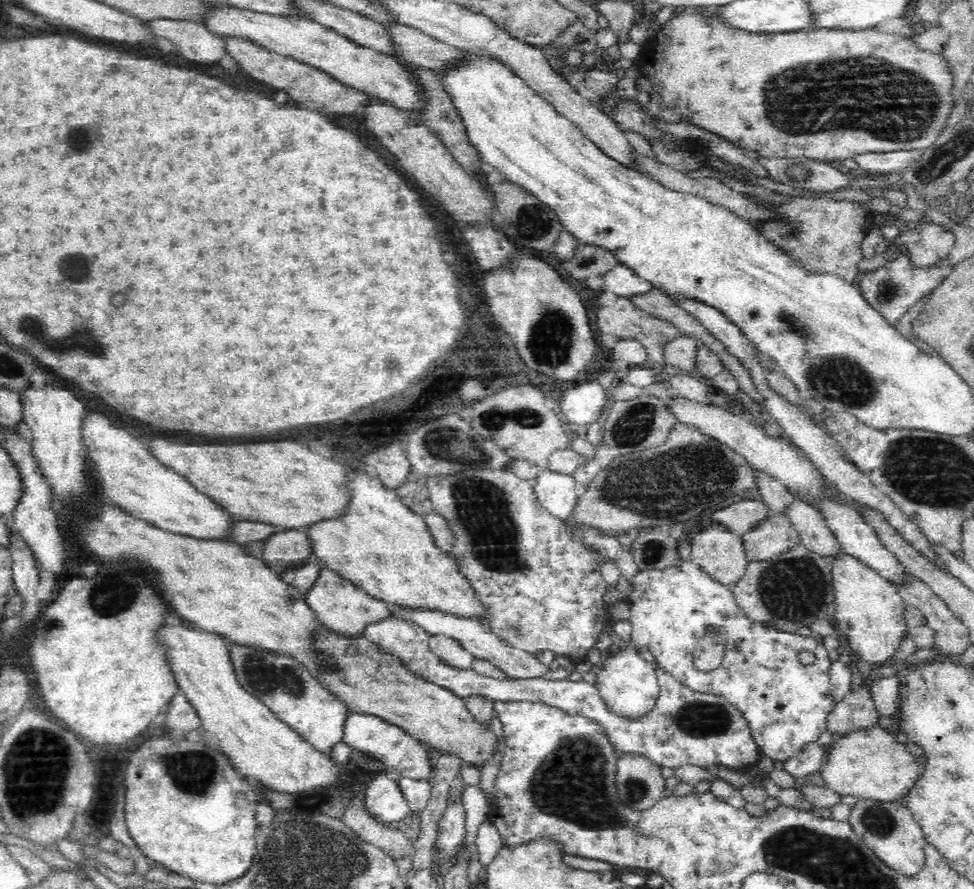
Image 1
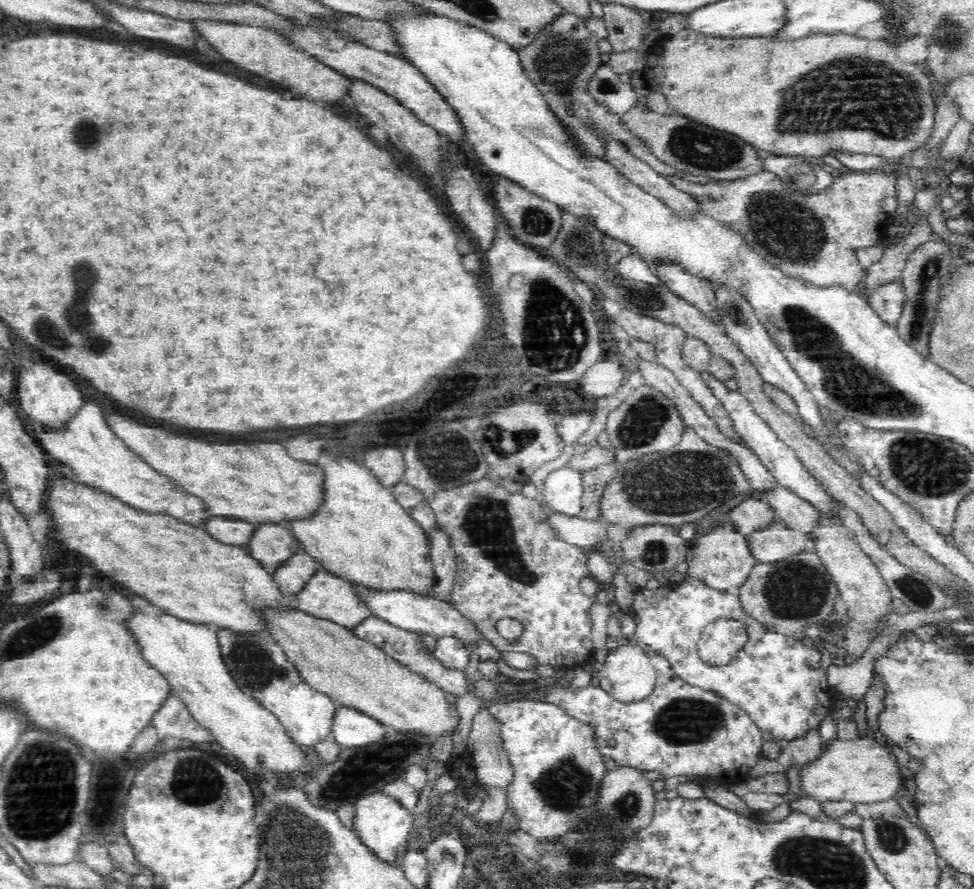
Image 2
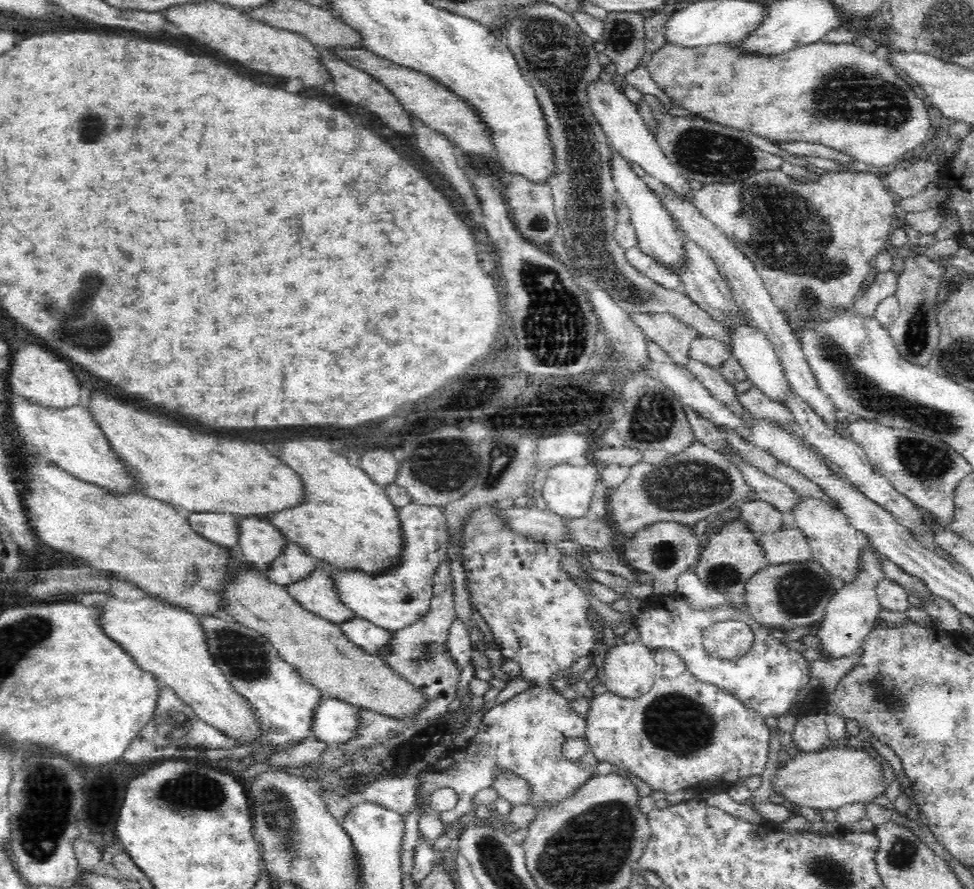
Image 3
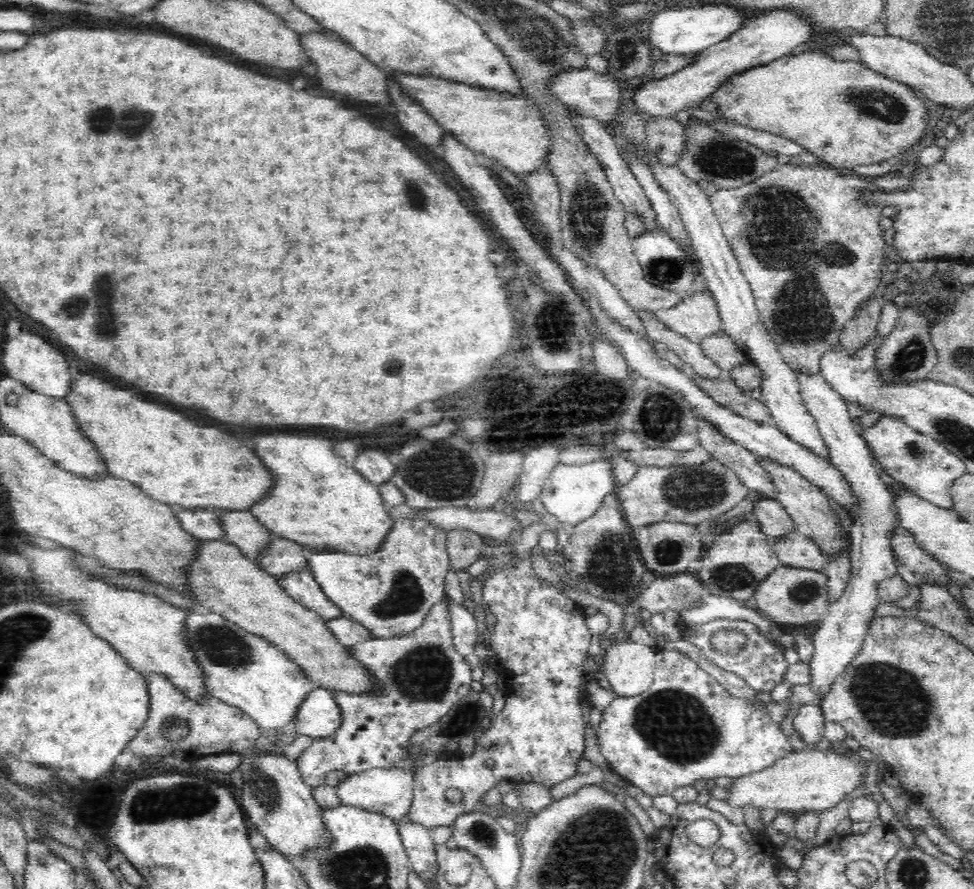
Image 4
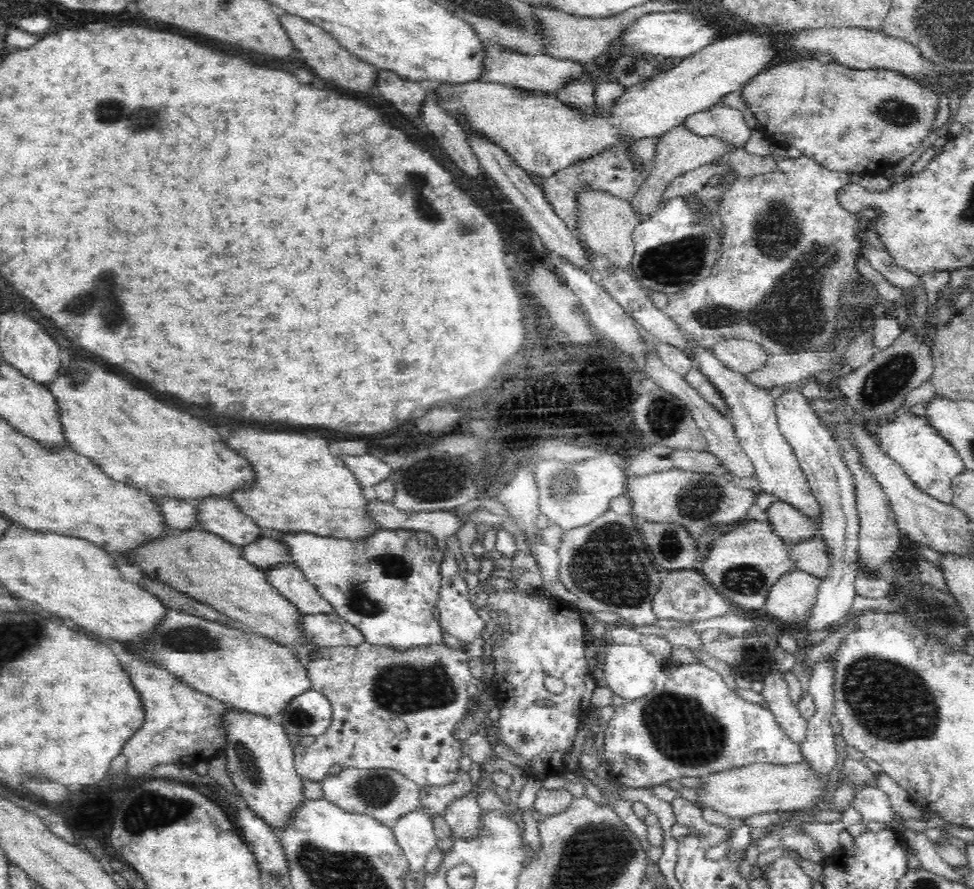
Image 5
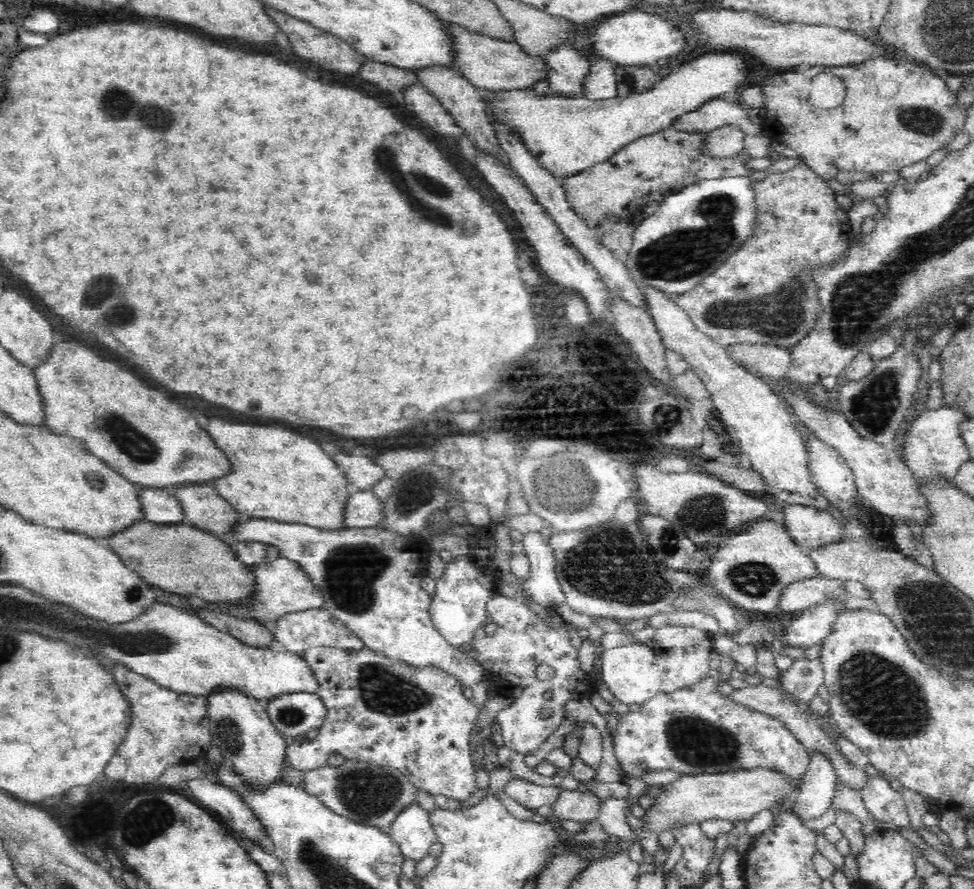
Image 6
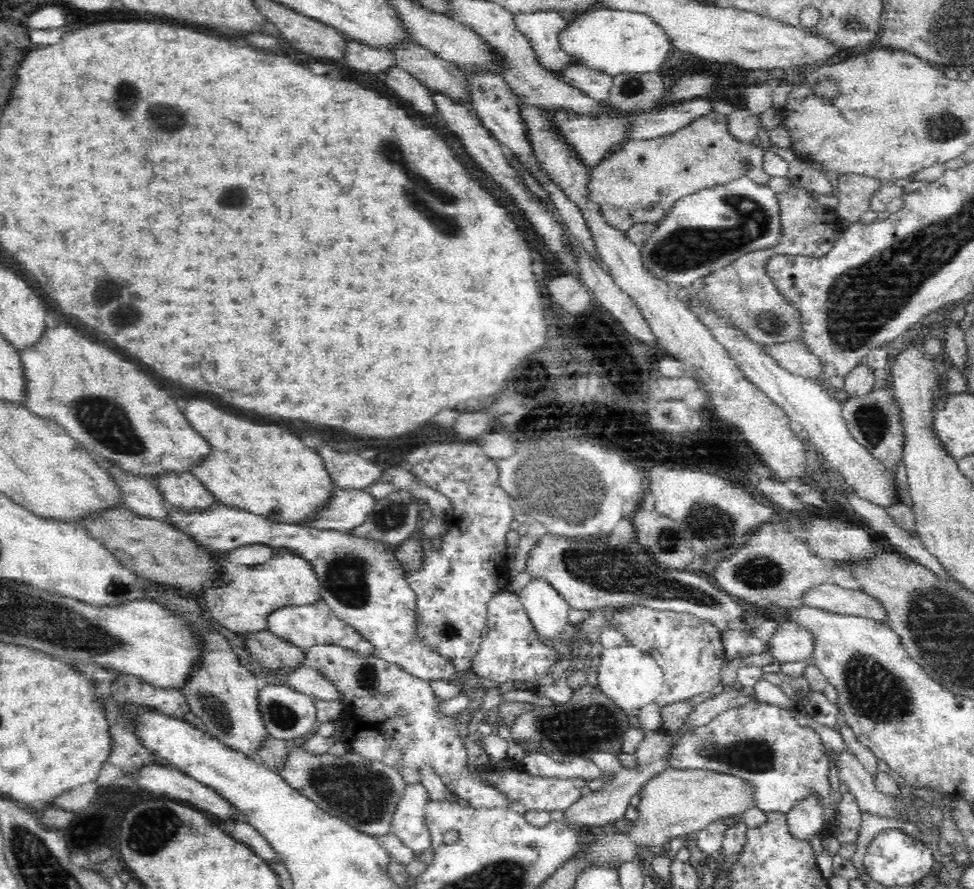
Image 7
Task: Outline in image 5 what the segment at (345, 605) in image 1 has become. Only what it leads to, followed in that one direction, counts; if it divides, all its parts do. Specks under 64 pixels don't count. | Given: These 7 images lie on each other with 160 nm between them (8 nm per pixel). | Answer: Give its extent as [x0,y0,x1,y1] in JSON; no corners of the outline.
[266,564,333,615]

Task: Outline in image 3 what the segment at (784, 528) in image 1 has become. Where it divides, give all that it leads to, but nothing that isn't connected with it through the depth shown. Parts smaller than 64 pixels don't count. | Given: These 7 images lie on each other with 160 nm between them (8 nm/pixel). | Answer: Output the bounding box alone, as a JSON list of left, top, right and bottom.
[757,527,813,565]

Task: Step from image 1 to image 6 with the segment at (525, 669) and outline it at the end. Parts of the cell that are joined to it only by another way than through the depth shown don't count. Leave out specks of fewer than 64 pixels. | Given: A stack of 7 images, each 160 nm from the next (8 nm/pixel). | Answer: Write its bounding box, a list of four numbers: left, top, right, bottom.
[228,519,485,688]

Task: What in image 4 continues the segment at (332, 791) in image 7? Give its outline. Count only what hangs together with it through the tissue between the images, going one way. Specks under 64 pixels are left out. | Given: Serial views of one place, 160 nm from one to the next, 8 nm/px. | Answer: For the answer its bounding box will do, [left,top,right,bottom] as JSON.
[336,767,416,820]

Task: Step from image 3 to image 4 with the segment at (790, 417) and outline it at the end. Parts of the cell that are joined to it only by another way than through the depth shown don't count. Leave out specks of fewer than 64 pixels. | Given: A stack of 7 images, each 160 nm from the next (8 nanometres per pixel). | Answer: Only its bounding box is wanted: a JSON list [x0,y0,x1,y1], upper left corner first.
[684,367,775,425]

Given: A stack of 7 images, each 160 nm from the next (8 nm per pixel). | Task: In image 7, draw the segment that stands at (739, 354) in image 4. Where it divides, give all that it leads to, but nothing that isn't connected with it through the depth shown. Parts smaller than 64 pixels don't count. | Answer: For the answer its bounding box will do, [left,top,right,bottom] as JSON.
[765,339,819,380]

